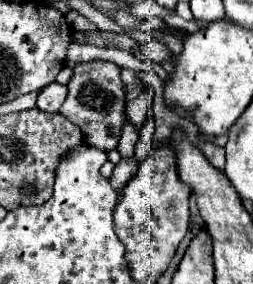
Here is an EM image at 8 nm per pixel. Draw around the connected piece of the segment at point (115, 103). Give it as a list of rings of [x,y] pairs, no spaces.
[[[110,61],[76,63],[74,75],[68,81],[68,97],[60,107],[60,113],[80,127],[86,141],[102,151],[118,147],[122,127],[126,121],[126,95],[120,81],[120,67]]]

